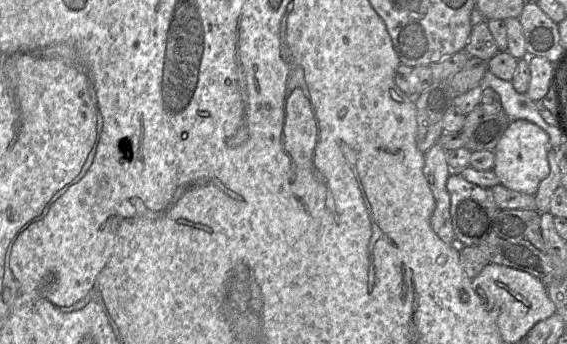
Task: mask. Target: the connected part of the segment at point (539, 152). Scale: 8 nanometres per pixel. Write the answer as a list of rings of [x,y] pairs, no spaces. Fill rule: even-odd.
[[[525,119],[512,121],[494,151],[493,171],[500,184],[508,189],[528,195],[535,195],[539,184],[550,172],[548,152],[551,150],[548,134],[536,124]]]

